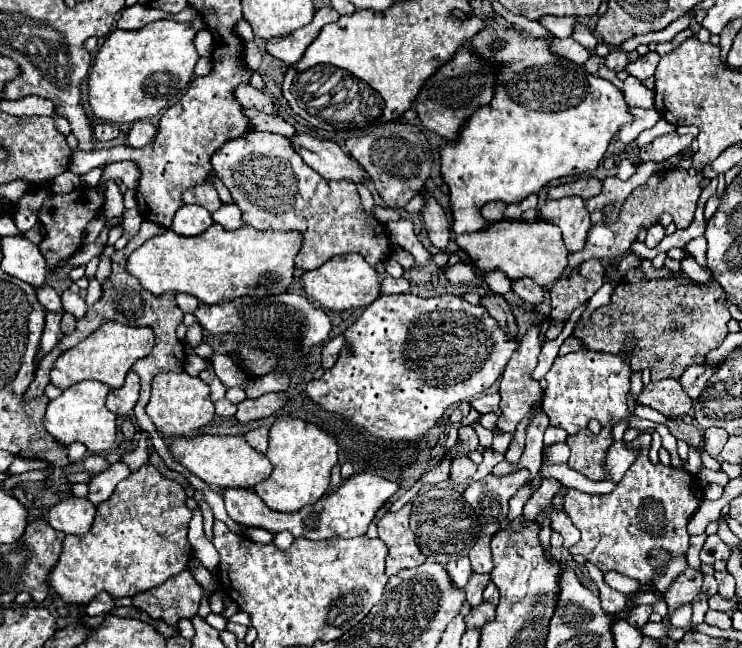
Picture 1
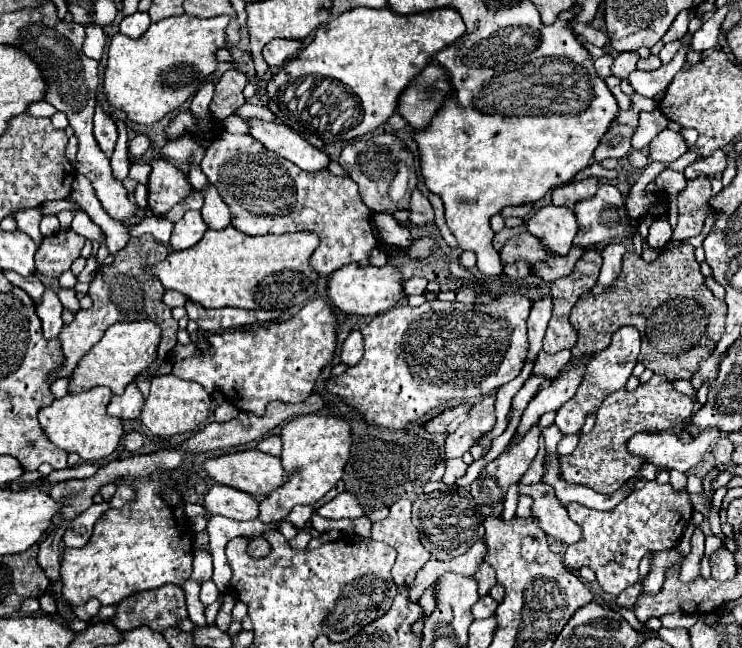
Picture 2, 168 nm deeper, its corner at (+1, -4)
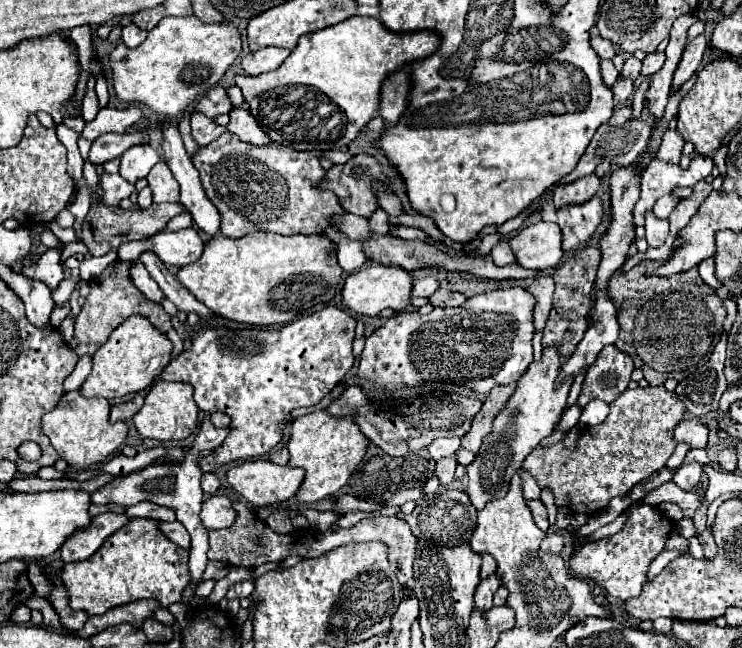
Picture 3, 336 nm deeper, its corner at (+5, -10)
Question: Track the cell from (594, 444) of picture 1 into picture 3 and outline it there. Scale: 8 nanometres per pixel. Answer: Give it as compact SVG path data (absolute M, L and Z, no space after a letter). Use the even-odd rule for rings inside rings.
M662 385L660 387L636 387L626 389L614 403L610 403L610 415L604 419L604 423L582 429L582 439L578 439L578 447L570 451L568 447L562 447L562 441L550 445L550 447L536 447L522 463L522 469L526 469L540 485L540 489L550 489L554 495L554 503L558 509L568 507L572 513L584 513L594 515L602 511L610 499L624 497L636 483L648 479L652 473L660 471L668 457L676 449L674 441L674 429L684 417L684 403L678 399L676 393L668 393Z

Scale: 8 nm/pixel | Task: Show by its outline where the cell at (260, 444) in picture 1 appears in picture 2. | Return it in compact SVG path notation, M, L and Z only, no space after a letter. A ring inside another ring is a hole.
M272 435L272 437L266 437L262 441L258 441L258 449L262 453L268 453L268 455L280 455L282 451L282 441L278 435Z

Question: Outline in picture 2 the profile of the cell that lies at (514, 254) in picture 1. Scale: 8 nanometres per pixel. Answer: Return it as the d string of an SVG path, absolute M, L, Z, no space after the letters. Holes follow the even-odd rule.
M520 233L504 243L500 249L500 259L502 263L514 263L514 261L528 261L530 265L536 265L538 261L550 259L554 253L550 253L534 235L530 233Z

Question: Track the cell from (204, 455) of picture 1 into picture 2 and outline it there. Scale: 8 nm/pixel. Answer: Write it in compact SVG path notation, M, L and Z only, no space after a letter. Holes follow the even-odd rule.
M248 449L248 451L238 451L238 453L228 453L228 455L220 455L220 457L214 457L214 459L206 459L204 471L216 483L246 491L250 495L260 495L260 497L274 491L286 479L286 473L282 471L280 459L272 457L272 455L266 455L258 449Z

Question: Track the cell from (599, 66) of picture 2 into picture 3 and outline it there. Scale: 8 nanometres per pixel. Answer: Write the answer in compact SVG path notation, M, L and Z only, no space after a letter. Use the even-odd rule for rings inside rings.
M602 61L602 77L604 77L604 83L608 87L612 87L614 81L620 77L620 73L616 71L616 67L614 67L612 61Z

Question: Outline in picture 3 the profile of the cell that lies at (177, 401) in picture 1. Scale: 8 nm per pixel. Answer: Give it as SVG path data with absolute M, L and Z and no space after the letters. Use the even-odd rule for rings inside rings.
M156 381L146 395L144 407L134 415L134 425L142 437L158 441L180 441L190 437L198 429L198 405L194 403L192 387L188 383Z

